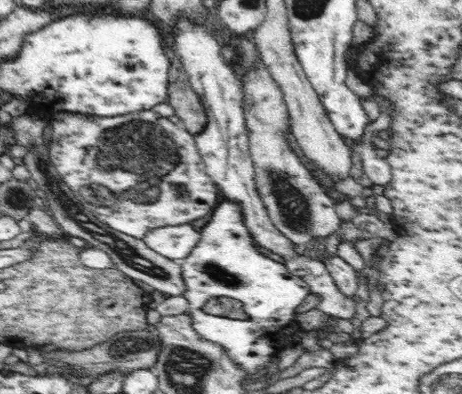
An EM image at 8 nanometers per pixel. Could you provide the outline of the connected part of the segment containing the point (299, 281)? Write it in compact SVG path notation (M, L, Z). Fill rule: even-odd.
M221 197L218 205L213 209L209 221L210 223L206 223L206 227L201 229L198 245L192 249L192 253L188 257L180 261L182 277L186 282L186 291L182 293L182 296L189 303L187 314L192 316L192 328L203 339L220 345L238 368L244 368L251 375L258 376L258 371L264 369L272 359L275 359L278 353L290 344L290 337L300 331L300 327L296 323L295 308L309 294L309 284L302 278L291 275L284 264L268 258L256 250L255 240L244 225L240 206L235 201ZM212 297L230 297L230 299L242 301L244 312L248 314L249 319L240 321L204 313L202 307Z

